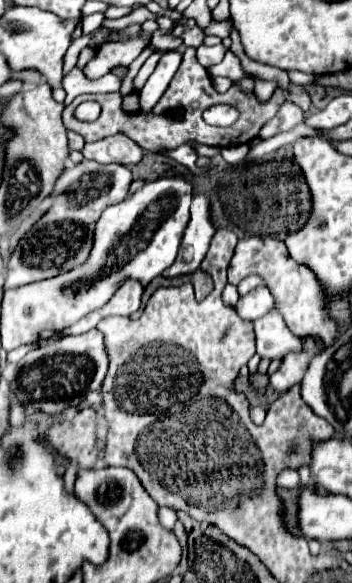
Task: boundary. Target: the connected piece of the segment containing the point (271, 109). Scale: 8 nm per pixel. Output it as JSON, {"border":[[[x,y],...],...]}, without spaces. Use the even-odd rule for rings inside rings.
{"border":[[[187,47],[183,53],[182,62],[169,85],[169,89],[165,91],[165,95],[159,99],[157,107],[153,109],[149,114],[145,114],[139,110],[137,113],[125,113],[121,109],[121,93],[119,91],[112,93],[102,94],[83,94],[79,95],[71,105],[65,107],[63,111],[63,123],[69,131],[75,131],[82,135],[85,142],[95,142],[104,139],[109,136],[117,135],[121,133],[129,139],[133,139],[135,143],[143,149],[151,149],[156,153],[161,153],[163,149],[173,149],[181,143],[187,143],[187,141],[199,141],[199,143],[205,143],[205,145],[213,145],[213,147],[229,147],[229,145],[239,145],[239,143],[249,143],[251,139],[255,139],[261,131],[261,127],[277,113],[279,105],[285,101],[285,99],[291,99],[295,103],[301,105],[303,111],[307,111],[311,107],[311,99],[309,95],[301,89],[301,87],[291,87],[289,91],[281,91],[277,89],[271,97],[269,103],[259,103],[257,97],[245,97],[245,93],[241,93],[237,87],[231,87],[227,93],[219,93],[213,83],[211,83],[211,77],[207,73],[207,69],[197,61],[195,57],[195,49],[193,47]],[[87,99],[93,99],[101,106],[101,113],[97,121],[83,122],[77,121],[73,117],[73,111],[79,103],[87,101]],[[211,103],[227,103],[227,105],[237,105],[237,111],[239,111],[239,119],[231,125],[231,127],[211,127],[203,121],[203,111],[207,107],[211,107]]]}

